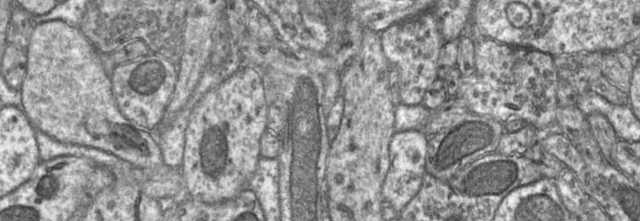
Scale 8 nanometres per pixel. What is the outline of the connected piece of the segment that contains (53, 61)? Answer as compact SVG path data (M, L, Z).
M61 20L36 25L25 52L26 74L20 91L23 111L34 128L63 143L111 153L138 168L164 165L159 131L148 131L120 112L100 53L78 27Z

